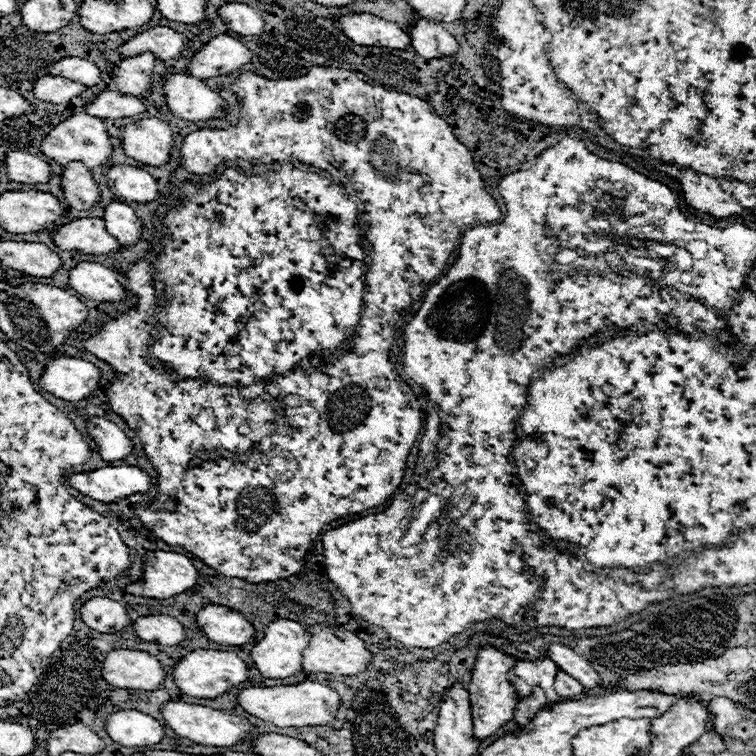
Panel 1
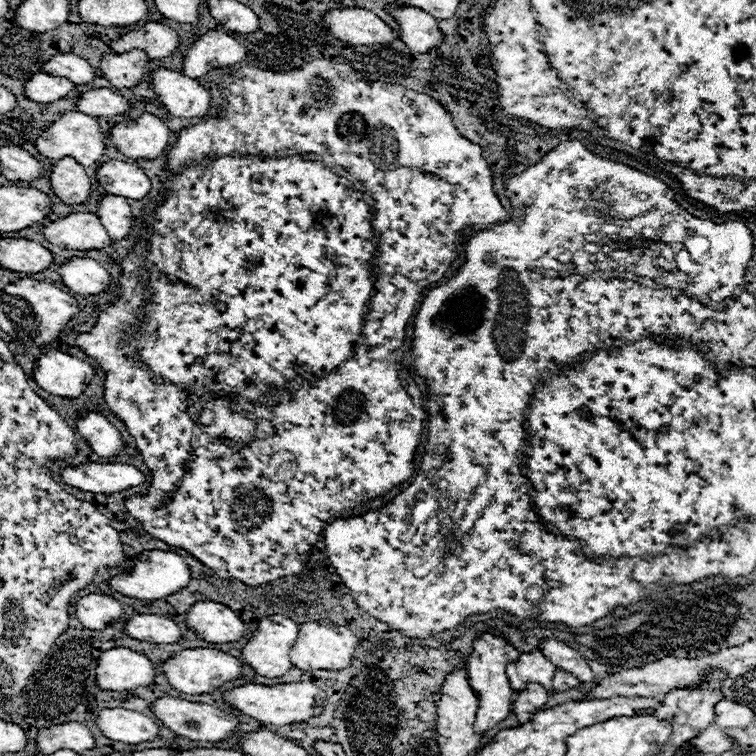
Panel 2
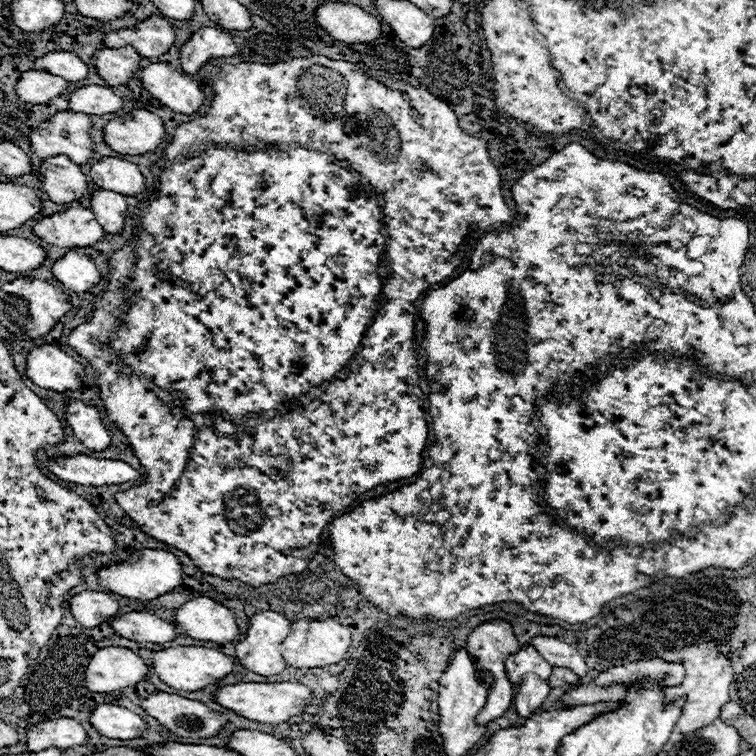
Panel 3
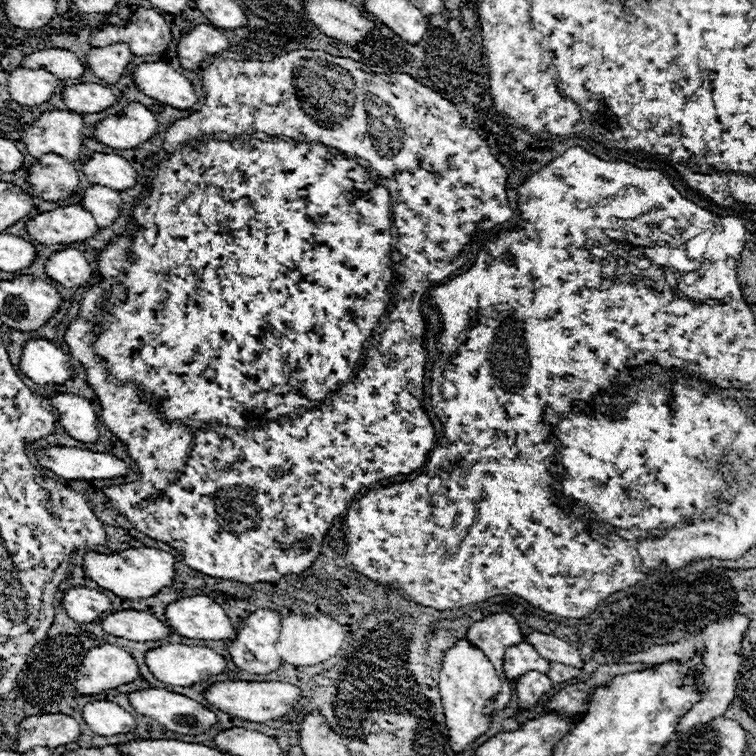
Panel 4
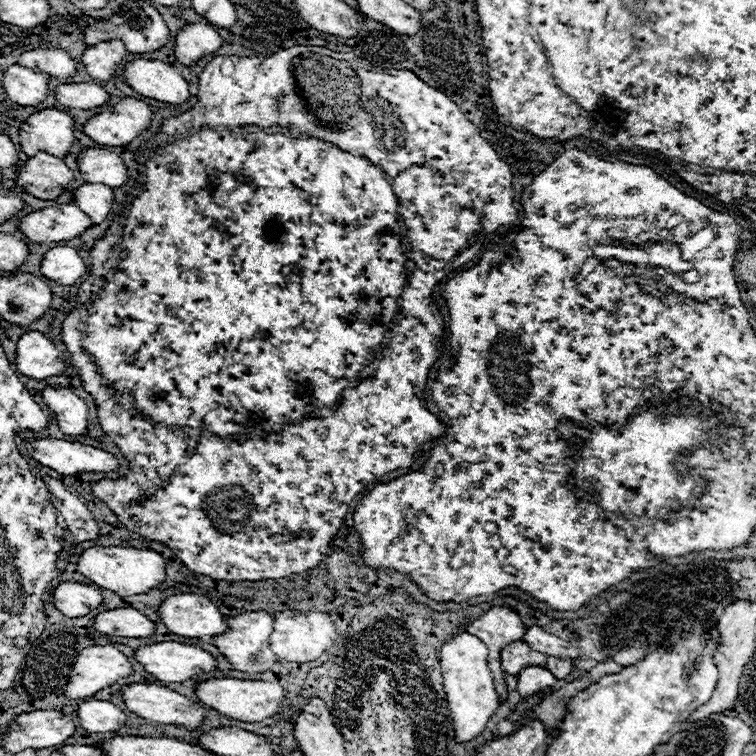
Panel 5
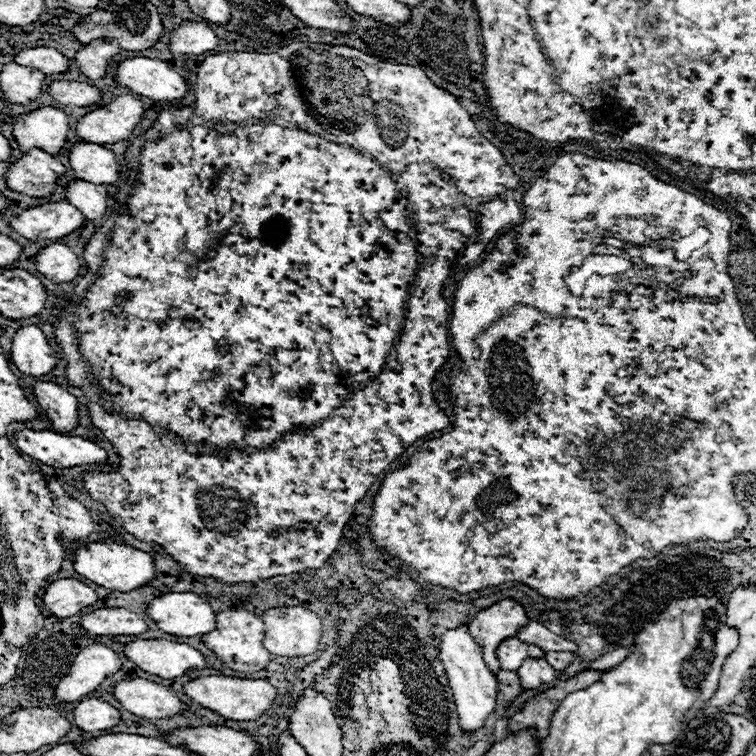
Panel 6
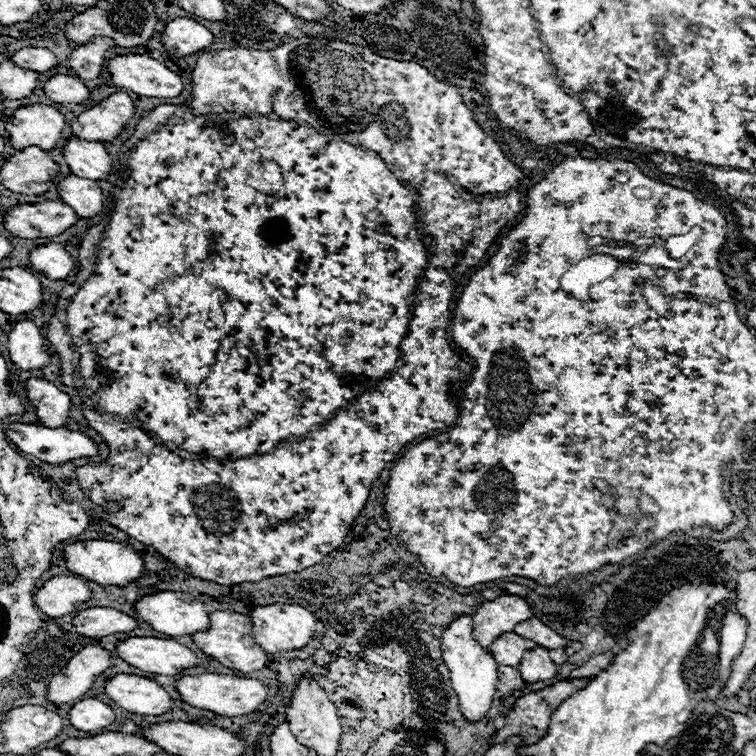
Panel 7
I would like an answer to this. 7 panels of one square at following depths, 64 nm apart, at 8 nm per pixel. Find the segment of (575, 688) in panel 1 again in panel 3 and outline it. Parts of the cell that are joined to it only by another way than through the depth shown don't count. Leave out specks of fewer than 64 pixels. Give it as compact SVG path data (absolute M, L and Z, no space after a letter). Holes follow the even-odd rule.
M554 668L552 676L550 676L550 686L566 686L566 684L576 684L578 682L578 676L568 670L568 668Z

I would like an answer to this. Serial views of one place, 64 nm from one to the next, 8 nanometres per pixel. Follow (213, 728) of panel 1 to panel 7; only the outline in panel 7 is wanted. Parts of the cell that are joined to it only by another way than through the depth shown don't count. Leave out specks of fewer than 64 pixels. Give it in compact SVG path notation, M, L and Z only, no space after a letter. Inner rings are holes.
M118 674L106 680L106 694L124 710L142 716L160 716L174 708L170 694L154 680L134 674Z

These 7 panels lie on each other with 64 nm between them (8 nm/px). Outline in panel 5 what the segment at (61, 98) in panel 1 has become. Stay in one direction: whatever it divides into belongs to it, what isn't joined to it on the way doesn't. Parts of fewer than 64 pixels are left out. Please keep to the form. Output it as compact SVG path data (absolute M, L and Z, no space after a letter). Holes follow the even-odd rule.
M10 66L4 72L4 90L8 98L20 106L36 106L48 96L50 76L42 70L32 70L24 66Z

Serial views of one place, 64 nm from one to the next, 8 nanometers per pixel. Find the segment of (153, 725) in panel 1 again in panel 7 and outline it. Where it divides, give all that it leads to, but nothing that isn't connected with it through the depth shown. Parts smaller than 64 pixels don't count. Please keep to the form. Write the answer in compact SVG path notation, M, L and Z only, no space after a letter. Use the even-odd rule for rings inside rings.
M96 698L80 700L70 710L70 724L82 732L106 728L114 720L116 720L116 712L108 704L96 700Z

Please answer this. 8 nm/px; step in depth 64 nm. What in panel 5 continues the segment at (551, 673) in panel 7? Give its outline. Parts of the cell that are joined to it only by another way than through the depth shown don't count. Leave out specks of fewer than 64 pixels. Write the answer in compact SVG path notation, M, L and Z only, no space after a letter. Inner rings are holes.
M528 666L518 676L518 692L522 698L528 698L528 696L552 686L554 682L556 680L548 670L538 668L538 666Z

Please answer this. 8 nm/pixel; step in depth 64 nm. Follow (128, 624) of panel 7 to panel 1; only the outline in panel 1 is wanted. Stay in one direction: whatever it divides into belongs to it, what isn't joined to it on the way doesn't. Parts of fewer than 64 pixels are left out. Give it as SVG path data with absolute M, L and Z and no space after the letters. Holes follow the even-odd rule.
M142 616L134 620L132 630L146 642L162 646L178 646L184 642L184 626L174 616Z

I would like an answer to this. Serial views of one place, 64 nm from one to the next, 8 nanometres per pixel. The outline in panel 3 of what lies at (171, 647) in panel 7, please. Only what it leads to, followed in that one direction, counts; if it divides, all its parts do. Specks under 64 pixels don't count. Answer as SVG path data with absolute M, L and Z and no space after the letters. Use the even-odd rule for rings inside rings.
M176 646L168 650L160 650L154 654L152 668L160 676L160 680L176 690L188 690L198 692L210 684L216 684L216 680L226 678L234 672L234 658L222 654L214 648L202 648L202 646Z

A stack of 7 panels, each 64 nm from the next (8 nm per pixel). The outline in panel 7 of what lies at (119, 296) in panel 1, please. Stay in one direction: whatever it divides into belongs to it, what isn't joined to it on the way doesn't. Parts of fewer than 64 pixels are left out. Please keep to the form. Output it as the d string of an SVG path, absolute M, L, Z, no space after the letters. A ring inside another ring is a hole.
M56 242L34 248L30 252L30 264L50 280L66 280L76 268L76 260Z

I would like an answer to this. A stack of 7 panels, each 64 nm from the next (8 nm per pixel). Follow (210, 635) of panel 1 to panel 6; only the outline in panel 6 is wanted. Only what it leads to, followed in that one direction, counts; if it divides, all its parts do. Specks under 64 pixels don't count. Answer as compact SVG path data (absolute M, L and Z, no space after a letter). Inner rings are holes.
M192 592L164 594L152 600L146 612L162 632L174 636L192 638L216 630L216 612L204 598Z

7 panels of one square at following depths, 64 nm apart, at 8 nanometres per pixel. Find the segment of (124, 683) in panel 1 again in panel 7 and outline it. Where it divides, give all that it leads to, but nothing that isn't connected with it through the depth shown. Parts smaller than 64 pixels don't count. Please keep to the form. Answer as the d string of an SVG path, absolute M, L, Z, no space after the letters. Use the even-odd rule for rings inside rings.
M84 646L48 684L48 700L54 704L76 702L86 694L96 678L110 668L110 654L102 646Z

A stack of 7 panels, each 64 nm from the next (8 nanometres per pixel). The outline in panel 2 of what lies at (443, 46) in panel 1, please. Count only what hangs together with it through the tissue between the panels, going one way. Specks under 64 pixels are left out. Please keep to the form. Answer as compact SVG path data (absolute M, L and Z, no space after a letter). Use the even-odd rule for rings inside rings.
M402 6L398 10L392 10L392 16L400 24L402 42L412 52L426 54L444 42L444 34L438 28L438 20L430 14L424 14L422 10L416 10L412 6Z

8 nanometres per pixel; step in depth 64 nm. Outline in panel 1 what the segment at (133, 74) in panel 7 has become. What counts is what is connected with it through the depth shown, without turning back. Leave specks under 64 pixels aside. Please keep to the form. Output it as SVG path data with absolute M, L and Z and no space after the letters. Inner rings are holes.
M174 74L164 82L168 108L182 120L228 118L228 104L202 80L188 74Z

